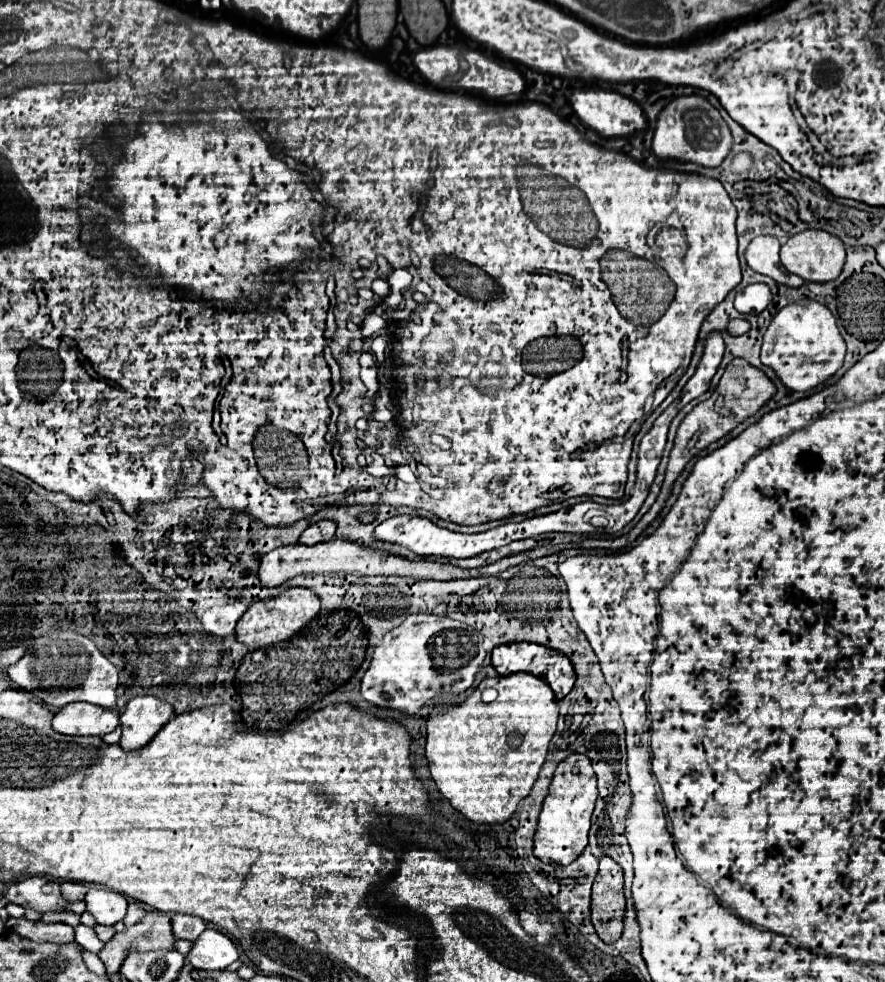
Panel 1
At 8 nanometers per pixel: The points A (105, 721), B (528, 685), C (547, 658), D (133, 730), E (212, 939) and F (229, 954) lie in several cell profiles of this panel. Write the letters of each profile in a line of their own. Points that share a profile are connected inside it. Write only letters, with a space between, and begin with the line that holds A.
A
B
C
D
E F

